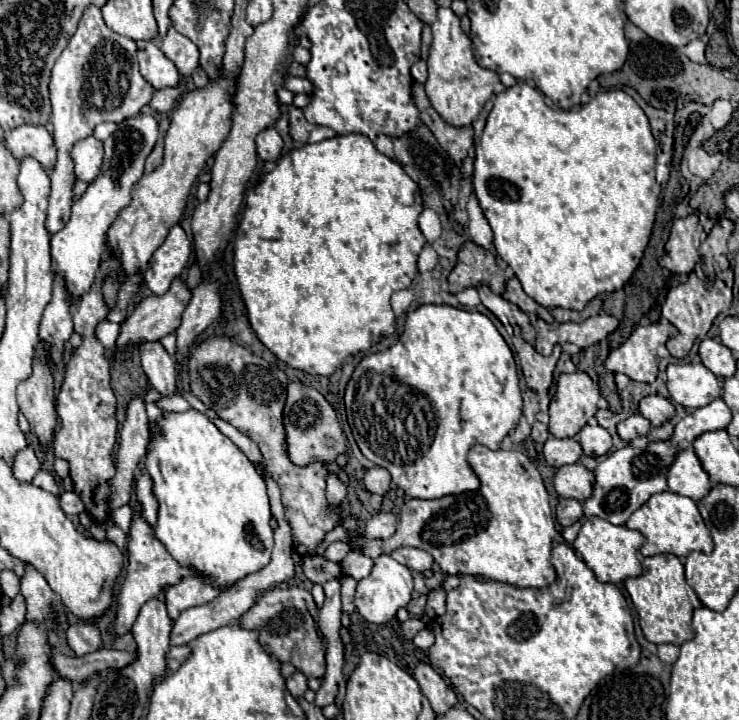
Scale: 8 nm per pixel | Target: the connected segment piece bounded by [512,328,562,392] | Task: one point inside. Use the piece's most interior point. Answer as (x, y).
(537, 369)

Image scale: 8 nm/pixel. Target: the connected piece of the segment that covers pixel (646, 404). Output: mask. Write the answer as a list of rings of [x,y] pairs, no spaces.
[[[652,394],[652,396],[646,396],[640,400],[640,414],[652,426],[662,426],[664,422],[668,422],[674,416],[674,406],[666,398]]]

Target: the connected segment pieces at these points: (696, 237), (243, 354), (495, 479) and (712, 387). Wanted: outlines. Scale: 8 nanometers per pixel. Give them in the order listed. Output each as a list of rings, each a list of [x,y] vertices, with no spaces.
[[[696,214],[686,218],[676,218],[672,222],[672,232],[665,245],[665,253],[660,260],[660,266],[668,268],[676,274],[690,274],[700,260],[698,246],[706,239]]]
[[[212,336],[194,346],[188,354],[190,390],[204,404],[212,406],[218,416],[242,434],[250,436],[264,456],[264,464],[272,478],[280,484],[286,520],[292,526],[294,550],[300,556],[314,556],[318,542],[338,524],[338,508],[330,510],[326,504],[326,466],[314,462],[310,466],[294,466],[286,454],[286,438],[282,426],[282,408],[286,402],[288,378],[280,368],[274,368],[264,358],[254,356],[244,346],[232,342],[228,336]]]
[[[476,444],[468,452],[468,464],[480,478],[480,488],[476,492],[464,492],[460,496],[446,496],[436,500],[420,500],[410,498],[400,508],[400,524],[392,538],[388,540],[366,540],[360,538],[362,552],[370,558],[378,558],[380,554],[388,554],[396,548],[410,546],[422,548],[432,554],[434,562],[450,576],[472,574],[480,578],[490,578],[496,582],[506,582],[514,586],[530,586],[544,588],[556,580],[556,572],[550,564],[550,552],[554,540],[558,538],[552,510],[548,502],[548,492],[544,488],[542,476],[530,458],[516,450],[490,450],[482,444]]]
[[[668,364],[668,392],[688,410],[702,408],[720,396],[718,378],[702,364]]]

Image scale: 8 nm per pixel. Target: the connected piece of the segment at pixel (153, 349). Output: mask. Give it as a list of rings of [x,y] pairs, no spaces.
[[[140,342],[140,364],[146,372],[152,388],[162,394],[176,392],[176,366],[174,358],[164,350],[164,346],[156,342]]]

